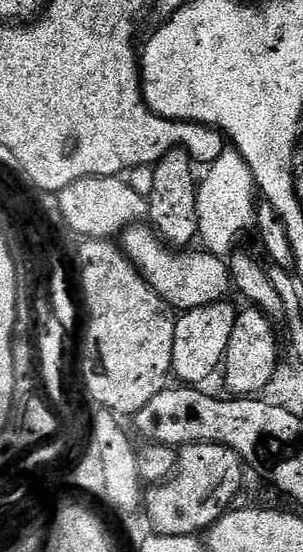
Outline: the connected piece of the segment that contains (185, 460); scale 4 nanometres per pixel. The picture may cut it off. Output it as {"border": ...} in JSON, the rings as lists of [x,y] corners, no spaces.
{"border":[[[208,442],[206,444],[185,444],[178,449],[179,462],[174,475],[163,483],[148,487],[145,492],[145,511],[147,520],[154,531],[161,536],[199,536],[212,528],[236,503],[239,491],[243,488],[243,467],[245,461],[232,448],[224,444]]]}

